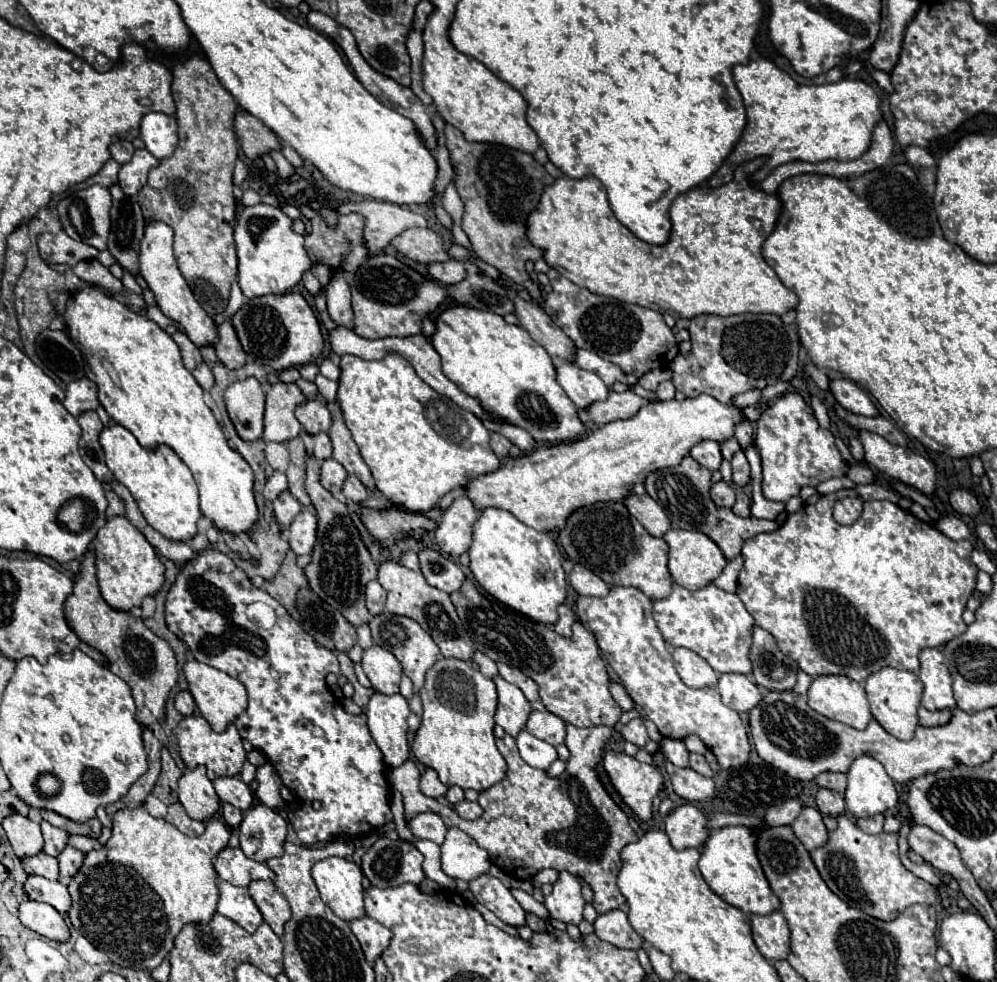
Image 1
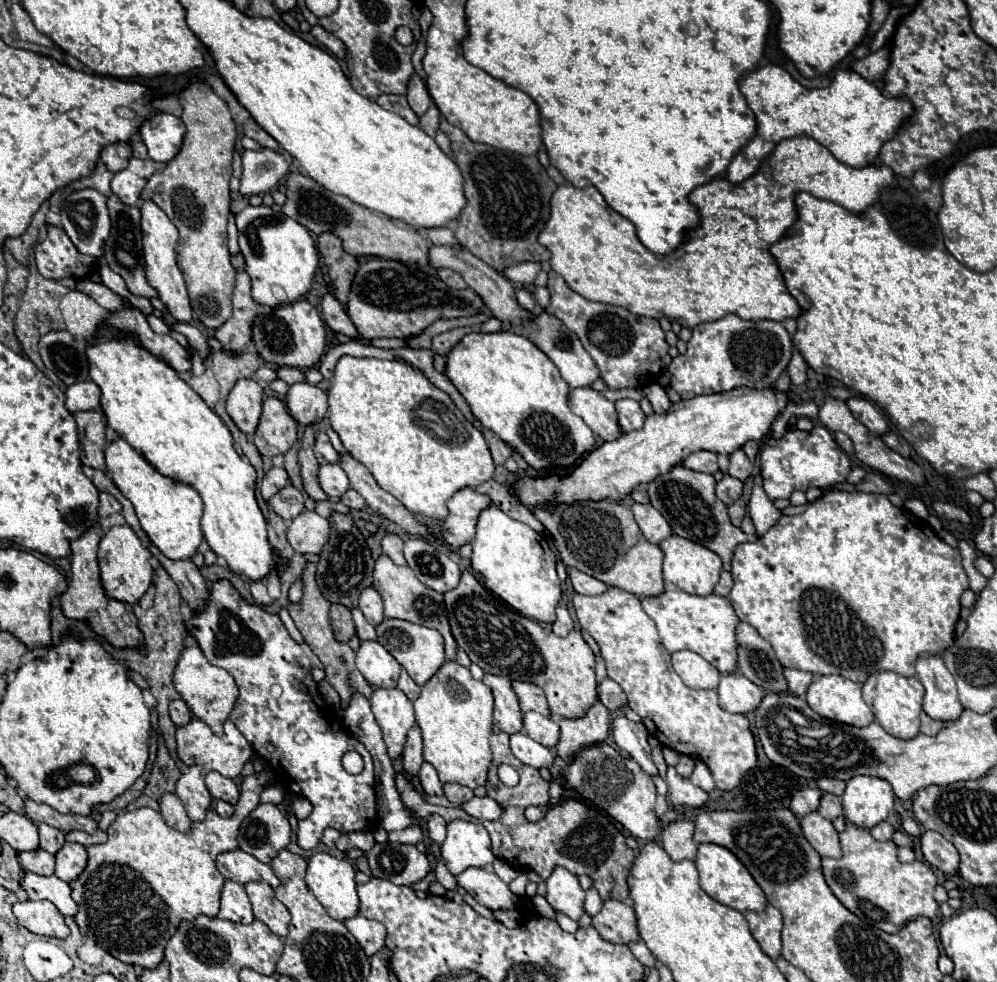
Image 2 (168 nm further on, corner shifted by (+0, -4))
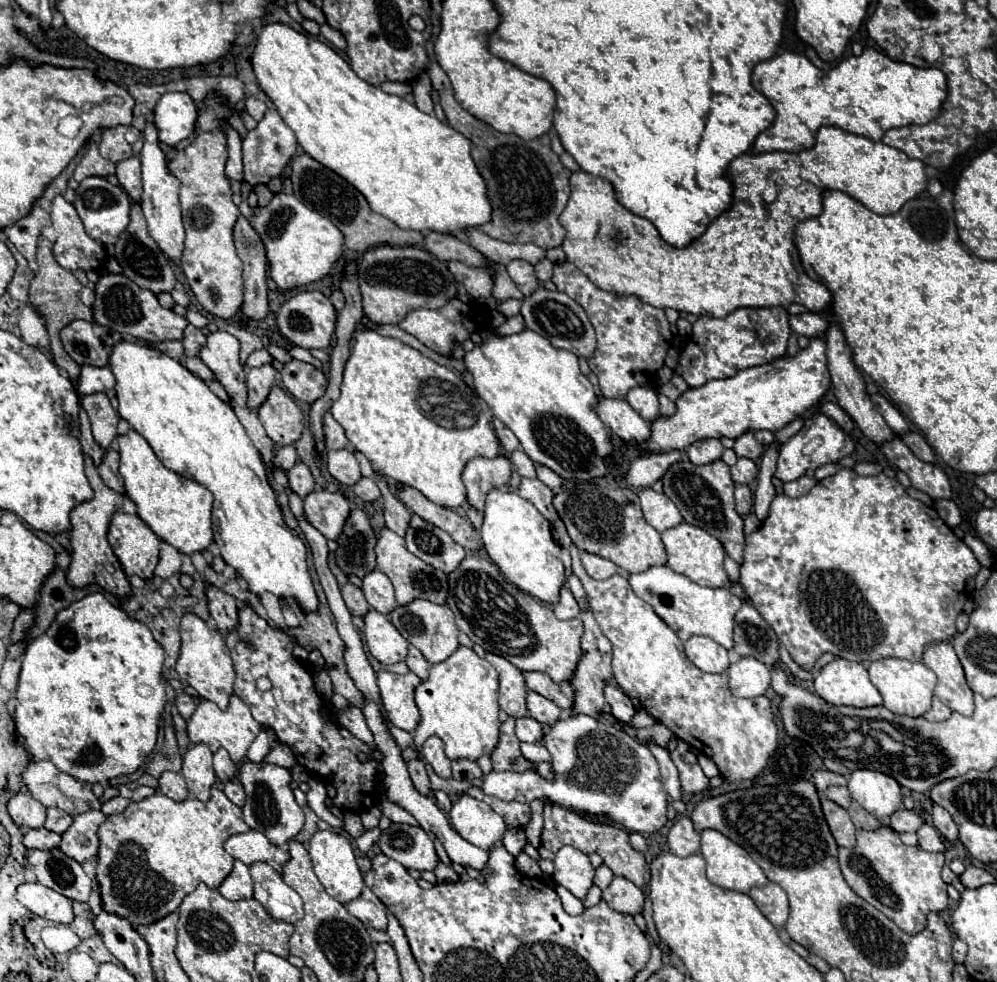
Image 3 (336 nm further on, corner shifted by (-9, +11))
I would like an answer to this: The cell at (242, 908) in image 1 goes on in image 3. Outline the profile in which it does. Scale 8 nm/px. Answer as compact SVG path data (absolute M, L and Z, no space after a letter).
M236 859L232 873L222 881L218 891L222 893L222 897L226 897L230 901L252 899L252 879L250 879L248 865L244 865L242 861Z

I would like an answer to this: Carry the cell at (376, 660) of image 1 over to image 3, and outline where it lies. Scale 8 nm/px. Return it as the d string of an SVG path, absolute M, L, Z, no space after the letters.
M370 609L364 615L362 633L364 633L364 639L366 639L370 653L380 663L392 665L392 663L406 659L408 641L400 635L400 631L392 625L392 621L386 615Z

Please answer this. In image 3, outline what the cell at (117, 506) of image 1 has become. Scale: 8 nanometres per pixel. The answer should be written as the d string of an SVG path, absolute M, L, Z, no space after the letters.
M106 449L106 453L104 453L104 459L102 459L102 463L98 465L98 475L102 477L102 481L110 487L110 489L114 489L114 491L118 491L118 493L124 493L124 485L122 485L122 477L120 477L120 473L118 473L118 451L116 449Z

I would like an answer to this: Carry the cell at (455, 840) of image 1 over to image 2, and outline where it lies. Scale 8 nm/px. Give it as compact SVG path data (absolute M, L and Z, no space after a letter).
M463 820L447 824L447 840L441 844L441 858L453 876L461 874L465 868L485 868L495 862L487 830L481 824Z

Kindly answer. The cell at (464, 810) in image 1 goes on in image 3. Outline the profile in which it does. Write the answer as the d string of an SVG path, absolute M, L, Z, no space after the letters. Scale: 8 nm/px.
M572 713L566 719L558 719L544 731L542 745L552 755L552 781L540 777L534 769L526 769L522 773L492 771L484 775L482 791L486 795L518 803L544 799L546 803L554 803L576 813L608 817L610 821L620 823L626 831L642 835L654 833L666 825L668 797L660 781L658 763L650 749L626 731L616 729L610 723L606 725L590 715Z

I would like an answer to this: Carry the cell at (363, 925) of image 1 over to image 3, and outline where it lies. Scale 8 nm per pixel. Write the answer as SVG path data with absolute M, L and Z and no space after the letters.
M367 886L361 895L346 905L348 913L358 917L366 927L372 929L386 929L386 910L384 904Z

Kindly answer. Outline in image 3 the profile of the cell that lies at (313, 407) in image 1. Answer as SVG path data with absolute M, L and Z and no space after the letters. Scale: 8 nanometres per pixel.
M290 359L288 363L284 363L280 375L286 391L290 391L298 401L314 403L318 397L324 395L328 387L324 373L304 361Z

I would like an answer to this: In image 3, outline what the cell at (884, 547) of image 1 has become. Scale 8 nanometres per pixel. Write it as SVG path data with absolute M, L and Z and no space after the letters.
M838 469L832 477L826 477L818 481L812 491L804 497L792 499L788 495L776 495L774 501L770 503L770 513L756 529L752 535L746 537L746 549L744 549L744 561L740 567L740 583L744 591L748 593L752 605L758 609L758 613L764 617L764 621L774 629L778 635L780 643L788 649L790 657L806 671L814 669L816 659L830 651L842 659L848 661L876 661L884 657L900 657L908 661L920 661L926 645L932 645L936 641L948 641L956 635L956 617L962 613L962 605L966 601L966 579L974 577L980 571L980 563L976 561L974 553L968 549L968 545L958 539L952 529L938 517L938 513L924 505L922 501L912 499L906 489L896 481L886 475L872 475L872 477L862 477L854 469Z

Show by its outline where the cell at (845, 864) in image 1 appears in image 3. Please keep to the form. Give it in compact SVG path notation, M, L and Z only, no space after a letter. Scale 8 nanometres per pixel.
M882 827L876 831L856 831L856 847L838 849L838 861L842 875L850 889L858 893L872 907L892 919L904 933L916 935L926 929L926 915L930 911L942 911L948 907L946 883L940 877L944 867L942 853L928 853L920 847L908 847L900 841L900 835Z

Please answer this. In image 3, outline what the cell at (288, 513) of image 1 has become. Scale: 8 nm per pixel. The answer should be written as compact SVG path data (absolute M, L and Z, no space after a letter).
M298 461L290 471L288 471L288 479L290 479L290 485L292 485L292 491L298 493L300 497L306 497L310 491L314 491L316 483L314 483L314 477L308 469L308 465L304 465L302 461Z

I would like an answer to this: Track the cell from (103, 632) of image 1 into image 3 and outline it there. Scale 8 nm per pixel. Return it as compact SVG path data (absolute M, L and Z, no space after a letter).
M84 455L84 471L86 471L86 477L90 481L90 487L94 489L94 497L90 501L84 501L84 503L76 505L70 513L72 563L70 563L68 573L66 573L68 583L72 587L84 587L88 583L98 583L104 591L114 593L116 597L128 597L130 595L130 583L128 583L128 579L122 571L120 561L116 559L116 555L114 555L114 551L112 551L112 547L108 545L108 539L106 539L110 519L116 511L120 511L124 495L104 485L104 481L96 473L96 467L94 467L94 463L88 455Z

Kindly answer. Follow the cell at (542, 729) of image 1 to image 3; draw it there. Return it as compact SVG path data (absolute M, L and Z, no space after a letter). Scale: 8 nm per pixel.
M534 691L526 693L526 705L528 705L530 715L542 725L552 725L552 721L558 721L562 715L562 711L550 699L546 699Z

